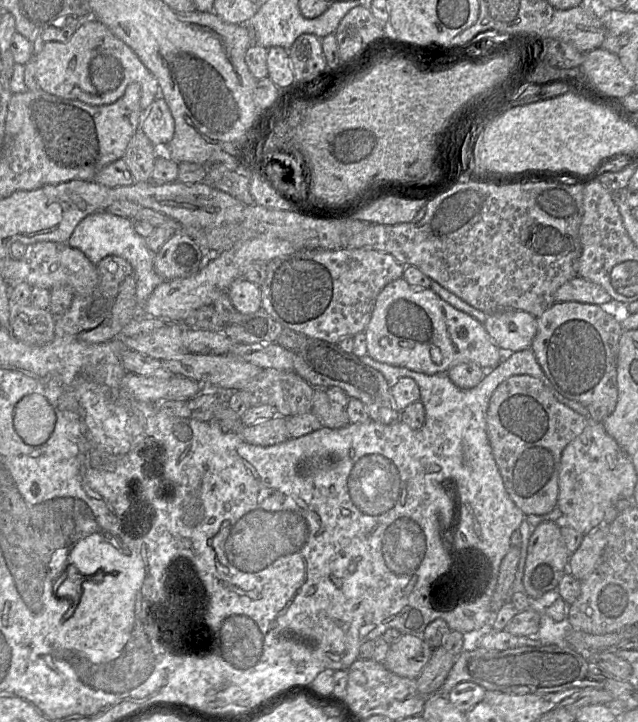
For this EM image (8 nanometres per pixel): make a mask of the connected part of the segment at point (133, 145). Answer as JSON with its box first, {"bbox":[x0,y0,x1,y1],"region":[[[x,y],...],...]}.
{"bbox":[122,128,158,182],"region":[[[139,128],[129,141],[122,157],[135,182],[151,181],[157,153],[158,149]]]}

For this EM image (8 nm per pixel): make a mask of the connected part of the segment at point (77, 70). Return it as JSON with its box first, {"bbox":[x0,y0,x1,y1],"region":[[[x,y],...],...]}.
{"bbox":[35,18,159,112],"region":[[[95,18],[82,19],[68,42],[44,42],[35,58],[36,78],[40,89],[64,99],[79,100],[93,106],[107,105],[121,98],[130,83],[138,83],[141,87],[140,107],[146,112],[159,95],[159,83],[156,77],[128,45]]]}

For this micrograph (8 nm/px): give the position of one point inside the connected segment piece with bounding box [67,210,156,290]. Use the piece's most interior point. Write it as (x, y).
(100, 234)

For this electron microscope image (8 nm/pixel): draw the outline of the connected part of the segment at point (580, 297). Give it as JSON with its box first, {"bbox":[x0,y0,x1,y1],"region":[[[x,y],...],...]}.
{"bbox":[555,277,611,306],"region":[[[581,277],[567,281],[555,293],[556,302],[576,301],[601,306],[611,300],[601,286]]]}

